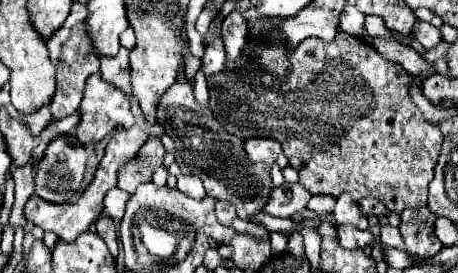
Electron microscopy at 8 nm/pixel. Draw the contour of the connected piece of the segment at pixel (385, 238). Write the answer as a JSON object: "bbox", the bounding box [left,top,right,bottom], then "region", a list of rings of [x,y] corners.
{"bbox":[381,225,405,249],"region":[[[381,225],[381,241],[389,247],[395,247],[395,249],[405,249],[405,243],[403,243],[403,237],[399,233],[397,227],[391,227],[391,225]]]}

